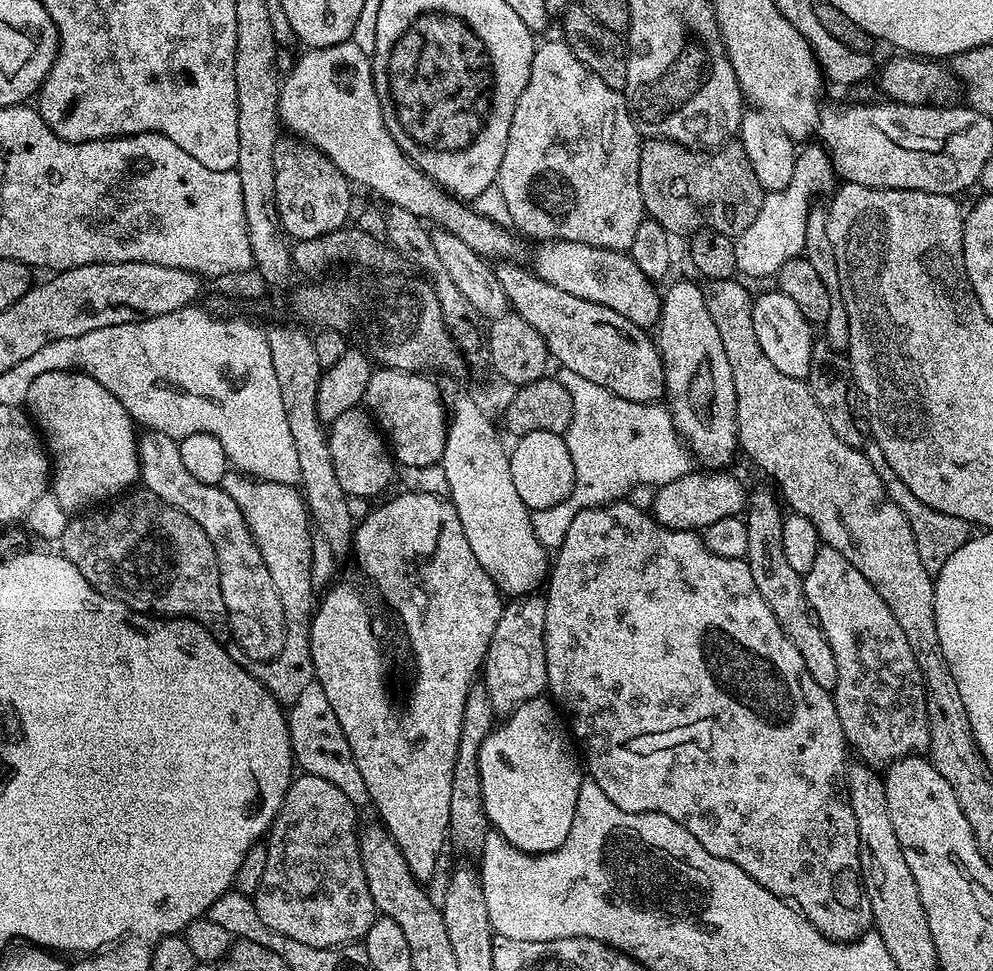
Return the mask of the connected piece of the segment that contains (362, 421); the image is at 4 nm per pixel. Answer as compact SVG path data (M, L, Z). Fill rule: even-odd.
M357 406L338 415L327 429L330 458L334 458L334 474L349 497L376 496L394 480L394 457L376 423L363 407Z

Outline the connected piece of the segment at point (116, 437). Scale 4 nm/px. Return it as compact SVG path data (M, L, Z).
M84 372L38 374L30 382L24 404L50 457L50 492L68 514L95 509L139 481L137 425L102 382Z

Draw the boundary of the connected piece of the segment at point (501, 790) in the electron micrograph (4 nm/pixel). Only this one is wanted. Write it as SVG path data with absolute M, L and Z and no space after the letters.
M543 695L522 702L513 712L507 713L501 720L504 721L501 724L499 721L493 727L482 742L482 748L478 750L478 774L482 782L482 802L488 823L495 829L498 836L506 838L506 842L510 842L515 848L523 852L531 852L534 856L541 856L544 852L558 850L562 846L562 842L566 842L566 834L570 834L570 826L574 824L574 810L578 806L578 790L582 783L582 760L578 755L577 745L574 743L573 737L570 735L555 703Z

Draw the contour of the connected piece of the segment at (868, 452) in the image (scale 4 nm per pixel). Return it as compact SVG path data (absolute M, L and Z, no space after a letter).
M869 443L863 449L863 454L870 462L870 466L874 466L874 470L878 470L888 497L906 514L906 518L910 522L910 530L914 530L918 558L922 558L922 566L926 566L928 573L935 578L942 570L942 566L946 566L946 558L950 558L950 554L954 554L954 550L958 550L958 546L962 546L969 540L969 525L965 524L962 518L954 518L954 514L942 514L938 510L926 506L918 498L914 498L910 486L906 486L906 482L902 482L902 478L898 478L898 474L894 474L894 470L890 470L890 462L886 462L882 450L876 443Z

